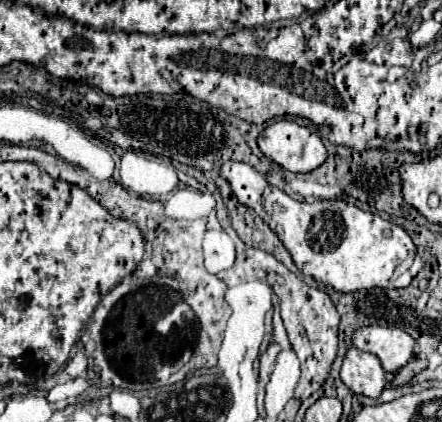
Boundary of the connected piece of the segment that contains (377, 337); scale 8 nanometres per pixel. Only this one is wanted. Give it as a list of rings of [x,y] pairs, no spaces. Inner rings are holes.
[[[369,325],[353,333],[353,345],[361,351],[373,353],[375,357],[379,357],[385,371],[395,373],[413,357],[415,339],[399,327]]]

